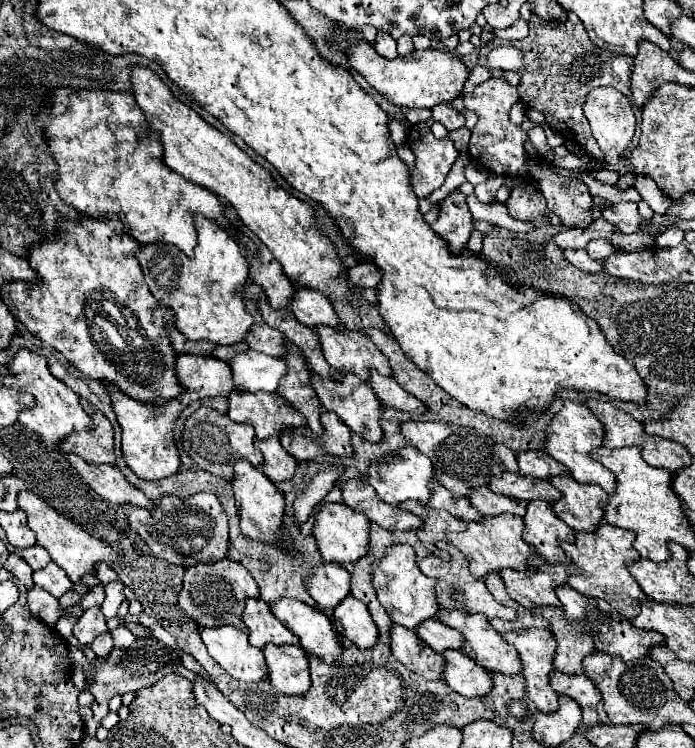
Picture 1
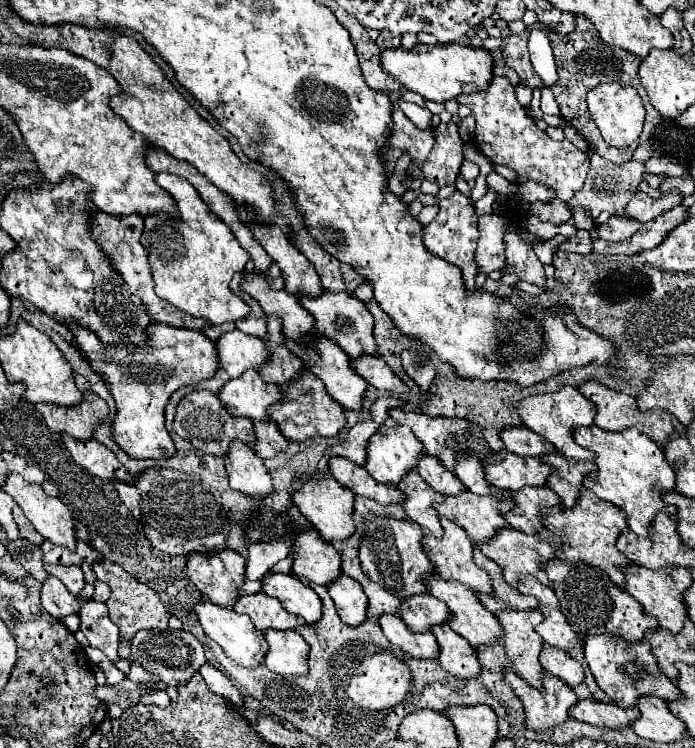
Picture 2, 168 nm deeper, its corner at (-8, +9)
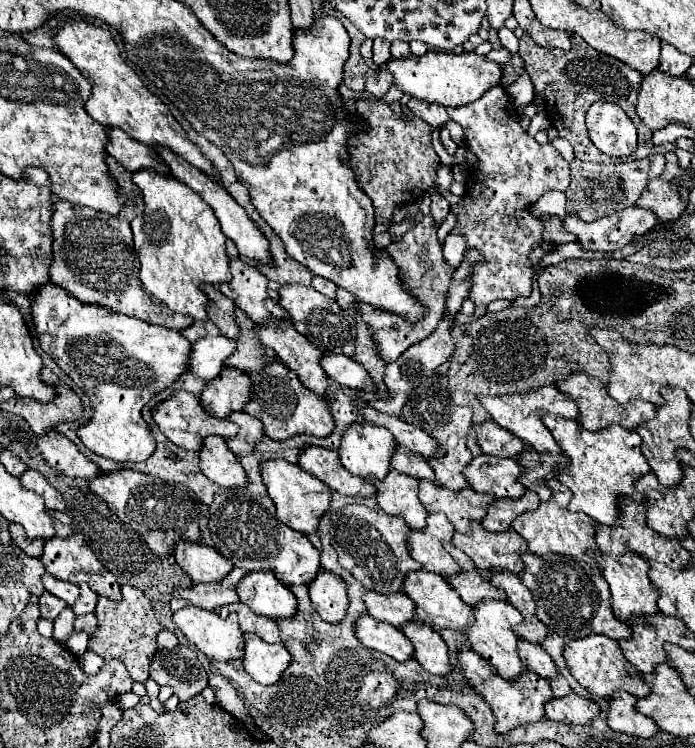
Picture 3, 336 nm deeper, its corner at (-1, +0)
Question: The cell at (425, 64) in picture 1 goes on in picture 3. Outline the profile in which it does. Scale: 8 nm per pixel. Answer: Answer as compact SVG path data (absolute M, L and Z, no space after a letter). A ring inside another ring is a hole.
M428 51L422 57L410 55L406 59L390 59L386 63L388 71L394 77L394 85L410 97L428 103L440 103L444 107L460 107L482 97L490 87L500 83L502 67L494 61L488 61L476 53L444 53L444 51Z

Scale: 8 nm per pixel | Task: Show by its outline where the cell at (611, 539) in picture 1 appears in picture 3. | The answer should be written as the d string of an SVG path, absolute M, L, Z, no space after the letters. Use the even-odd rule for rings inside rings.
M550 479L548 487L552 491L552 499L544 501L536 511L524 513L512 521L512 529L520 533L526 541L532 553L536 555L546 555L546 553L558 553L558 555L568 555L568 557L578 557L584 561L594 561L588 551L600 551L596 545L596 521L592 521L584 513L572 513L568 511L568 503L572 499L572 491L564 487L560 481Z

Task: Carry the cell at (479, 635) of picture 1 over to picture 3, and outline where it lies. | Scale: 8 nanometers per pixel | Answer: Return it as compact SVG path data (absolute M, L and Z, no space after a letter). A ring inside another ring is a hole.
M412 571L404 579L404 593L416 603L416 619L434 627L434 629L452 629L456 633L464 633L468 625L472 625L472 607L466 605L460 595L450 587L446 579L430 571Z

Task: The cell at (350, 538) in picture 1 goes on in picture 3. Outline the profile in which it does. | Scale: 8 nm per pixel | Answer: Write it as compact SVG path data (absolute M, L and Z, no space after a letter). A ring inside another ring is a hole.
M284 459L264 461L262 463L262 479L266 483L268 495L274 501L282 523L286 523L292 529L298 529L304 535L318 531L320 517L326 513L326 509L330 507L330 501L332 501L332 491L320 479L312 477L298 465L292 465Z

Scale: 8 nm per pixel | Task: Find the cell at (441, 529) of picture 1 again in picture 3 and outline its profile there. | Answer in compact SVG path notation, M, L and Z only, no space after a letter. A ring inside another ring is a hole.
M390 469L388 477L374 481L374 485L378 489L376 501L386 513L404 517L410 529L424 529L428 513L418 501L418 479Z

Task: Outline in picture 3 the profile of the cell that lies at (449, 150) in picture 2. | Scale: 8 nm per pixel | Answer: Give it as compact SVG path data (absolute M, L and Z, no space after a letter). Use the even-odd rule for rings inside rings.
M434 191L432 193L432 215L434 215L434 221L436 223L442 223L444 221L444 217L448 215L448 211L450 211L450 203L438 193L438 191Z

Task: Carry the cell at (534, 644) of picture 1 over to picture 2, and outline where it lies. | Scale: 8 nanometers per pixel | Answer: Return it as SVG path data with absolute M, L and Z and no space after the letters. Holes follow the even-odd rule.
M499 610L495 616L503 626L499 644L513 662L515 672L525 682L539 688L539 676L543 672L539 664L539 652L543 648L543 640L539 640L535 626L543 622L543 614L539 610Z

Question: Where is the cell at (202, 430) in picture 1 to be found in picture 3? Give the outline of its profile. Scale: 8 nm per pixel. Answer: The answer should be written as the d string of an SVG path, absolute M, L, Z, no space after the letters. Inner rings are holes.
M178 391L174 393L170 399L166 399L164 403L160 403L154 411L152 411L152 417L158 425L158 429L178 447L184 447L188 451L200 451L200 445L204 445L204 437L210 437L210 435L220 435L224 439L228 437L234 437L238 433L236 425L230 421L230 419L218 419L218 417L212 417L210 413L206 413L198 401L198 397L194 397L192 393L186 393L186 391Z

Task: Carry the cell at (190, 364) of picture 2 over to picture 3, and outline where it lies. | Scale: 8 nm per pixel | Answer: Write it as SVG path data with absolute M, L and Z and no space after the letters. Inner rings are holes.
M44 285L30 303L32 303L32 323L42 349L92 401L94 417L90 423L78 429L78 437L82 439L82 443L96 455L102 455L112 461L148 459L156 451L156 441L152 437L148 423L142 419L142 407L152 399L152 393L160 393L172 387L180 379L180 375L188 371L192 343L178 331L148 325L140 319L126 317L100 305L84 305L72 295L68 295L64 289L54 285Z

